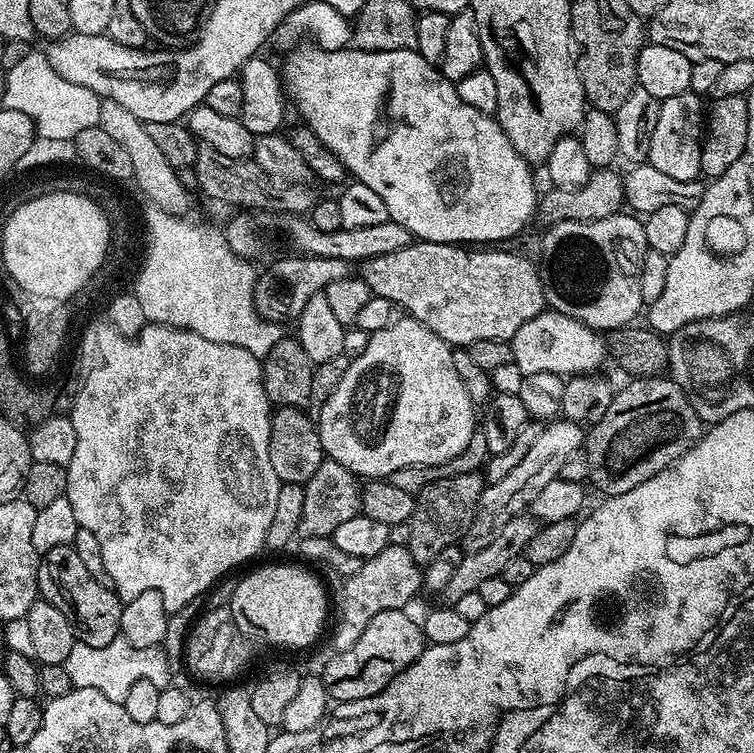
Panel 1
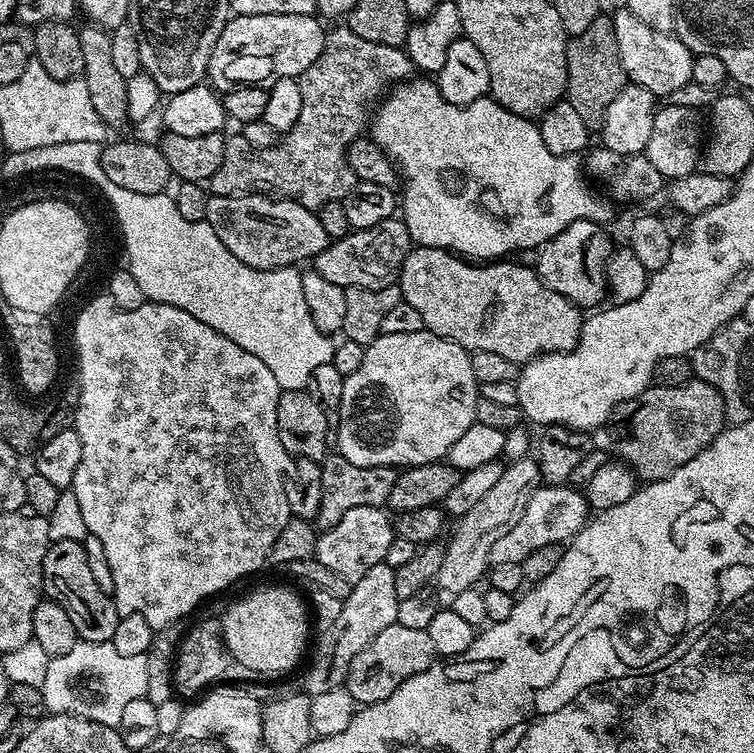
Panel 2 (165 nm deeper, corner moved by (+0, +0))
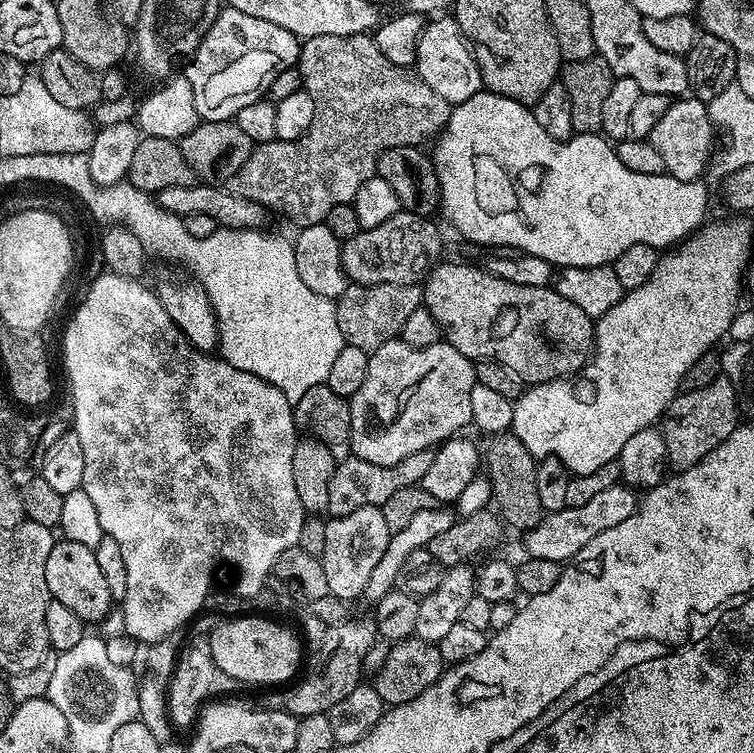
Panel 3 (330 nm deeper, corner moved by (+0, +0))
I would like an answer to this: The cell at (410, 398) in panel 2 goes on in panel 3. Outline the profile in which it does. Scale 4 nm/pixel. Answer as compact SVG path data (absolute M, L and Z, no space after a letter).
M399 338L386 342L368 357L366 379L350 398L351 455L378 466L402 462L410 454L427 452L452 439L472 423L470 390L476 385L476 365L447 342L415 348Z

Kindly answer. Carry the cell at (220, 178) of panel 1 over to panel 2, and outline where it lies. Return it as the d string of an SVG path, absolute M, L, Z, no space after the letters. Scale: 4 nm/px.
M340 26L333 32L331 29L325 35L322 54L318 54L312 65L298 77L302 90L300 121L290 131L283 133L275 147L270 148L249 147L240 134L232 137L229 135L221 165L210 179L211 195L279 194L313 210L319 210L326 202L343 201L344 195L357 183L356 175L348 164L348 147L365 135L370 124L370 109L378 98L405 78L411 77L413 72L414 65L403 47L395 48L382 46L382 42L370 42L359 34L354 34L354 30L347 26Z

